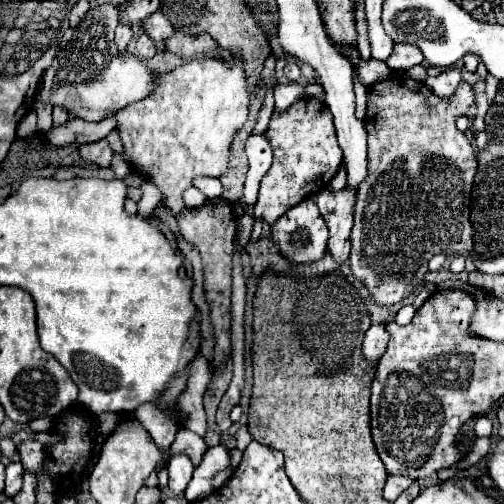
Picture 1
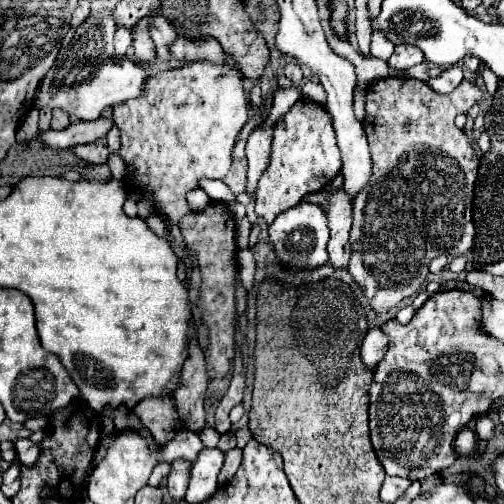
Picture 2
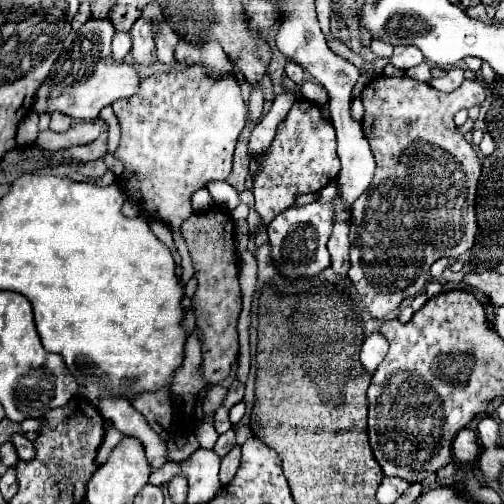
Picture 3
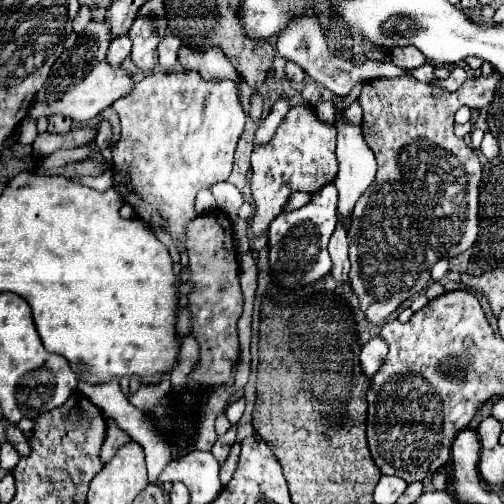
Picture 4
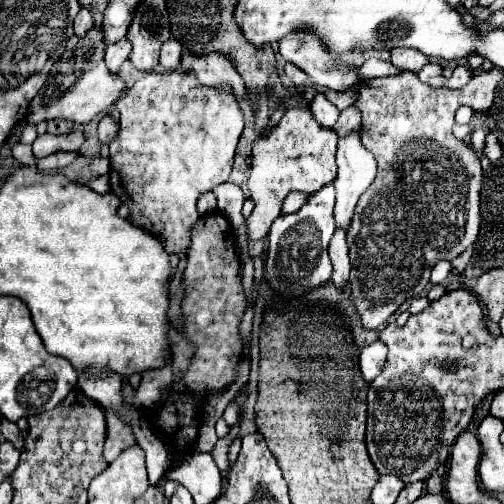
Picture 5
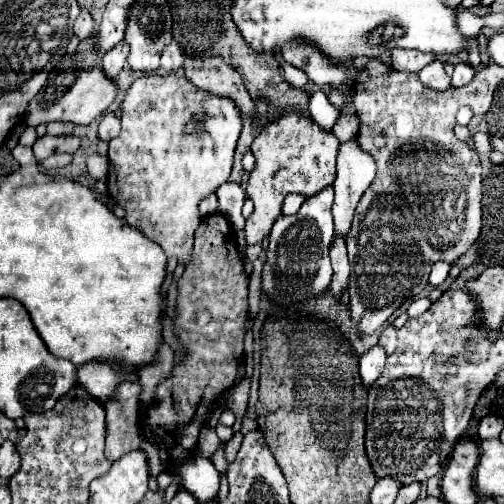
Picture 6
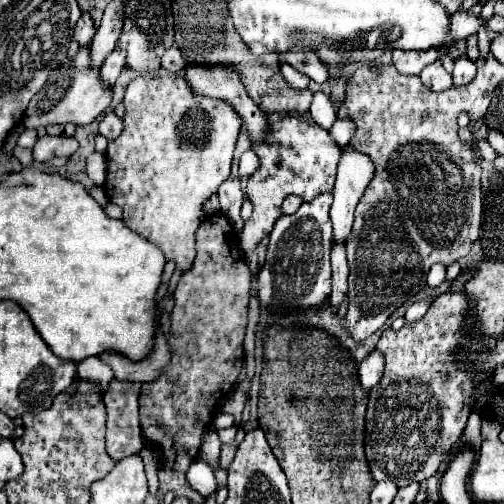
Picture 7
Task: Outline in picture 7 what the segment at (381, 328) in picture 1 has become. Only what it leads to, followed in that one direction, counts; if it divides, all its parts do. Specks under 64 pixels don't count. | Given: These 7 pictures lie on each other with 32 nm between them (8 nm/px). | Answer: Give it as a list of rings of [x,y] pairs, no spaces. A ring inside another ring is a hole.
[[[372,350],[372,352],[360,362],[360,382],[362,382],[362,388],[364,388],[366,392],[370,392],[370,390],[378,384],[382,372],[384,372],[384,356],[382,356],[382,352]]]

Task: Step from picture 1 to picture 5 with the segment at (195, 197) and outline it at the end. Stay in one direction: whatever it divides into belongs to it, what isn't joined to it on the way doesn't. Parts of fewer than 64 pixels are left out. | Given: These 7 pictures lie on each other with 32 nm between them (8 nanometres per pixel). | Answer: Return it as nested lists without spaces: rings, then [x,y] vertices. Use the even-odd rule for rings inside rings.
[[[204,192],[204,196],[200,196],[200,202],[198,202],[200,216],[206,216],[214,210],[216,210],[216,196],[212,192]]]

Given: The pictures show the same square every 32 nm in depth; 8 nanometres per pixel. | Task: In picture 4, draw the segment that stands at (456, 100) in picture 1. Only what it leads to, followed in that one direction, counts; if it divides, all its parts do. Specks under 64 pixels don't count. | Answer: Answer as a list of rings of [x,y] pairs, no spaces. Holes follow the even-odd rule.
[[[494,72],[492,76],[484,78],[484,76],[476,76],[472,80],[466,80],[456,92],[446,92],[442,88],[436,88],[432,84],[424,84],[424,82],[418,82],[416,78],[412,78],[410,74],[404,74],[400,78],[376,78],[376,80],[370,80],[364,84],[362,88],[362,94],[358,98],[362,110],[364,110],[364,120],[362,120],[362,132],[364,132],[364,140],[366,144],[370,146],[370,150],[374,152],[376,156],[376,162],[378,162],[378,172],[376,172],[376,178],[372,182],[372,186],[366,190],[366,194],[362,194],[354,206],[354,216],[350,220],[350,226],[348,226],[348,240],[350,240],[350,284],[360,300],[360,306],[362,306],[362,312],[366,314],[366,318],[372,322],[372,324],[378,324],[378,322],[384,322],[388,314],[392,314],[406,298],[410,296],[416,296],[424,290],[426,282],[430,282],[430,268],[434,262],[438,262],[440,258],[452,258],[452,256],[458,256],[462,252],[466,252],[474,242],[476,242],[476,234],[478,234],[478,186],[480,186],[480,176],[482,176],[482,164],[480,164],[480,158],[476,154],[476,150],[466,144],[466,140],[458,138],[454,134],[454,114],[458,108],[462,106],[468,106],[468,108],[482,109],[484,104],[490,104],[492,102],[492,96],[494,96],[494,88],[496,88],[496,82],[500,80],[498,72]]]

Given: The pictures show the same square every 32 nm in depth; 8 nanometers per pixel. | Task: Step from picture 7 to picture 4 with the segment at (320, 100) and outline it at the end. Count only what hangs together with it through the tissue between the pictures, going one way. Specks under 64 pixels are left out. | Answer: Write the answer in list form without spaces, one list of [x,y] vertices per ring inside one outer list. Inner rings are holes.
[[[318,102],[318,104],[316,104],[316,114],[318,114],[318,118],[320,118],[322,122],[334,124],[334,122],[332,122],[332,120],[334,120],[334,106],[332,106],[330,102]]]

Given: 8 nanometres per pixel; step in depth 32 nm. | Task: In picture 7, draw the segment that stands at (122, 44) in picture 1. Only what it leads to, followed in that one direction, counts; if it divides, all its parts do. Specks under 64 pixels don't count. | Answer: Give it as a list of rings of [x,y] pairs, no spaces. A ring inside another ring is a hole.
[[[114,48],[114,50],[104,58],[104,64],[102,64],[102,68],[100,68],[102,80],[104,80],[106,84],[114,84],[116,78],[118,78],[118,74],[122,72],[124,64],[126,64],[124,52],[120,52],[118,48]]]

